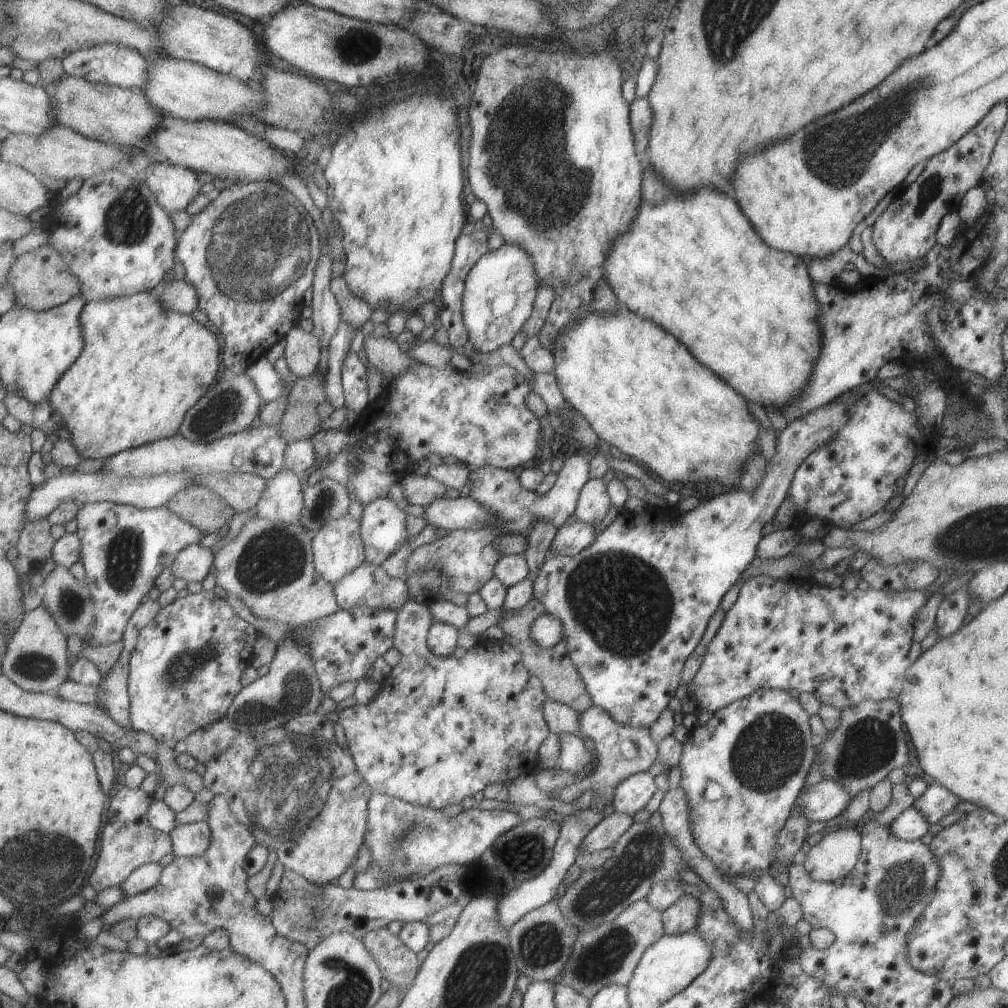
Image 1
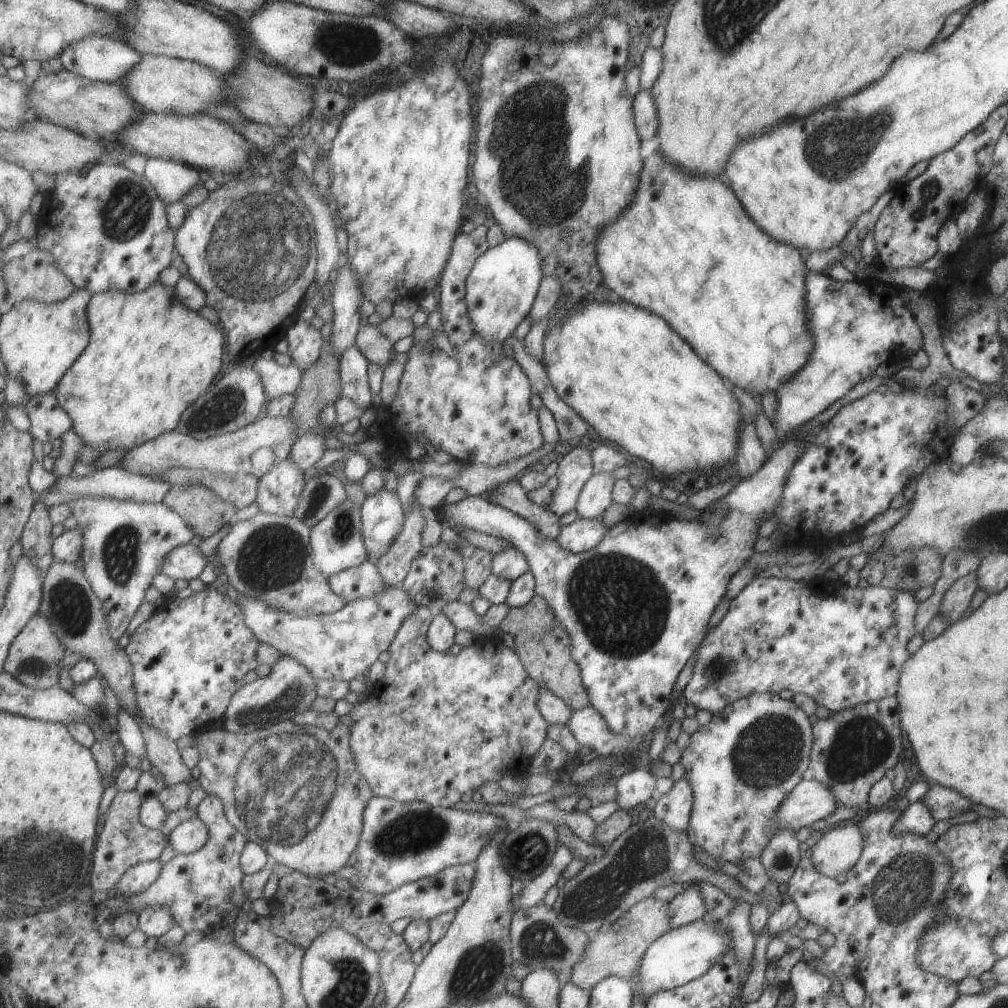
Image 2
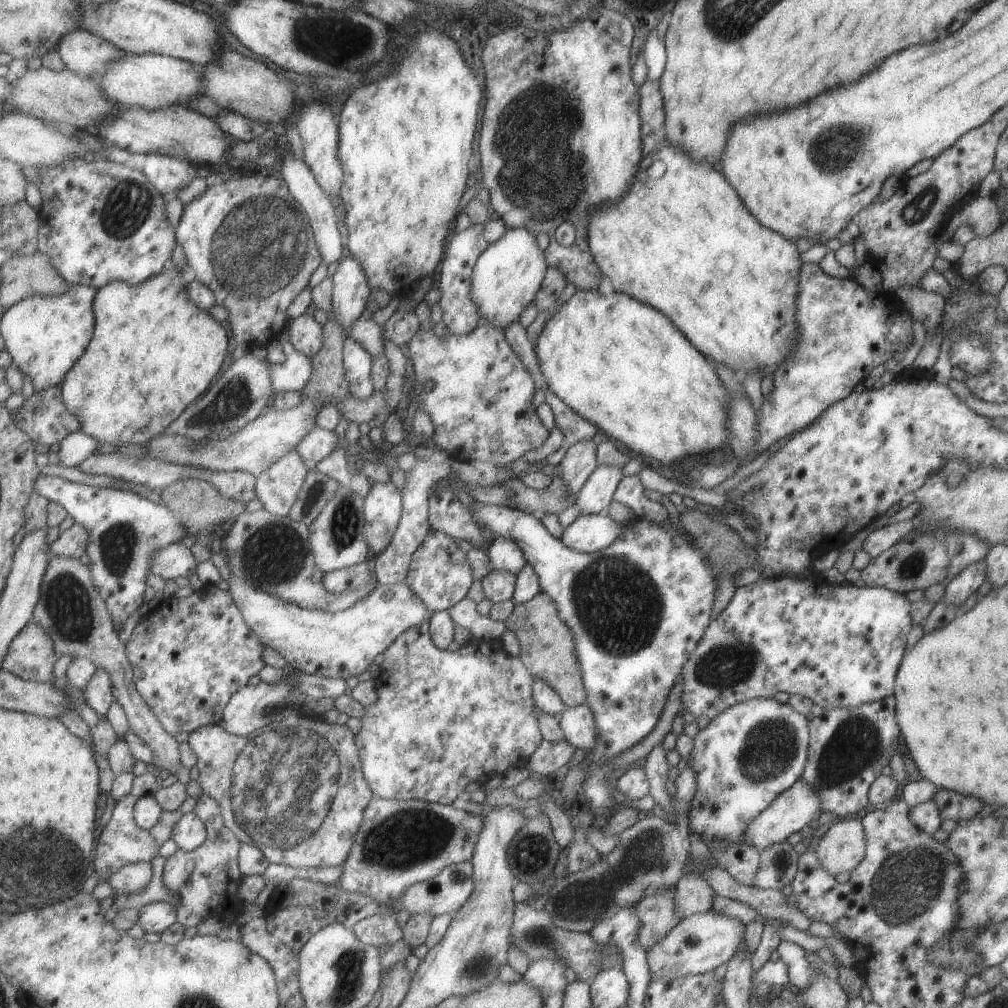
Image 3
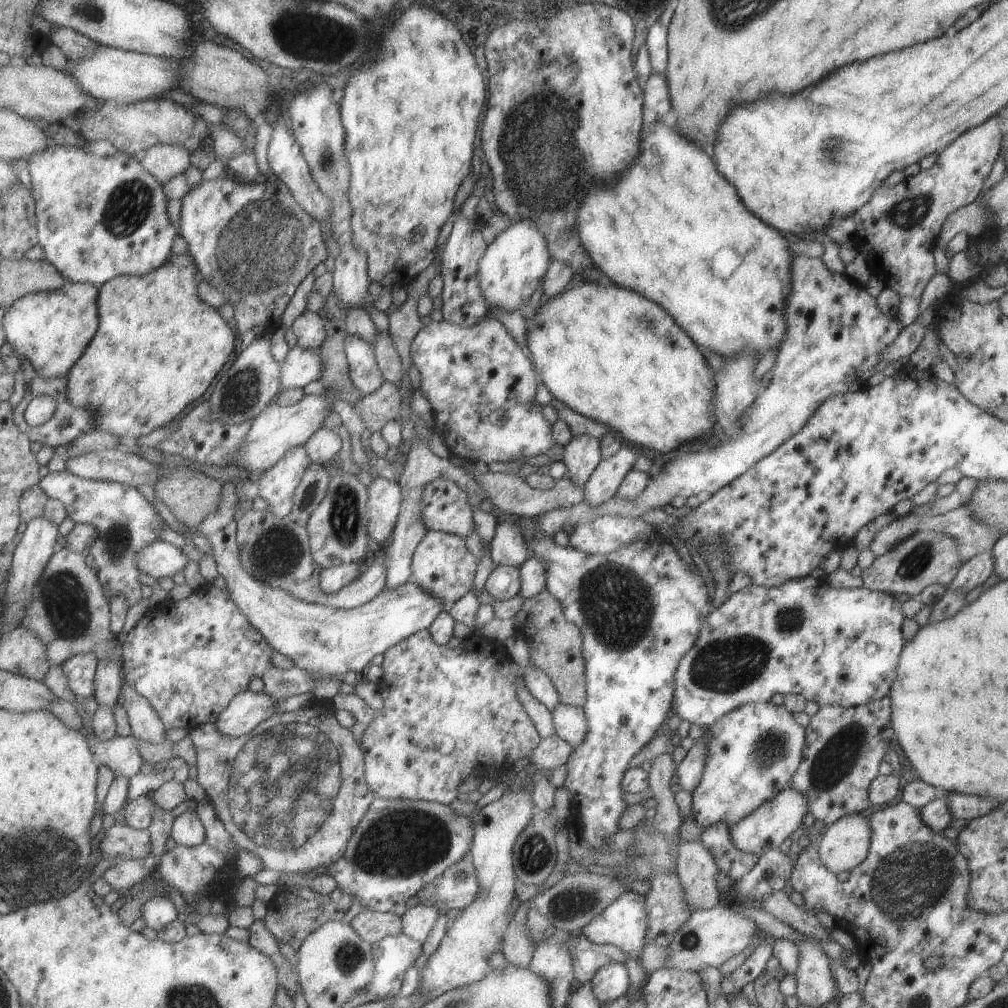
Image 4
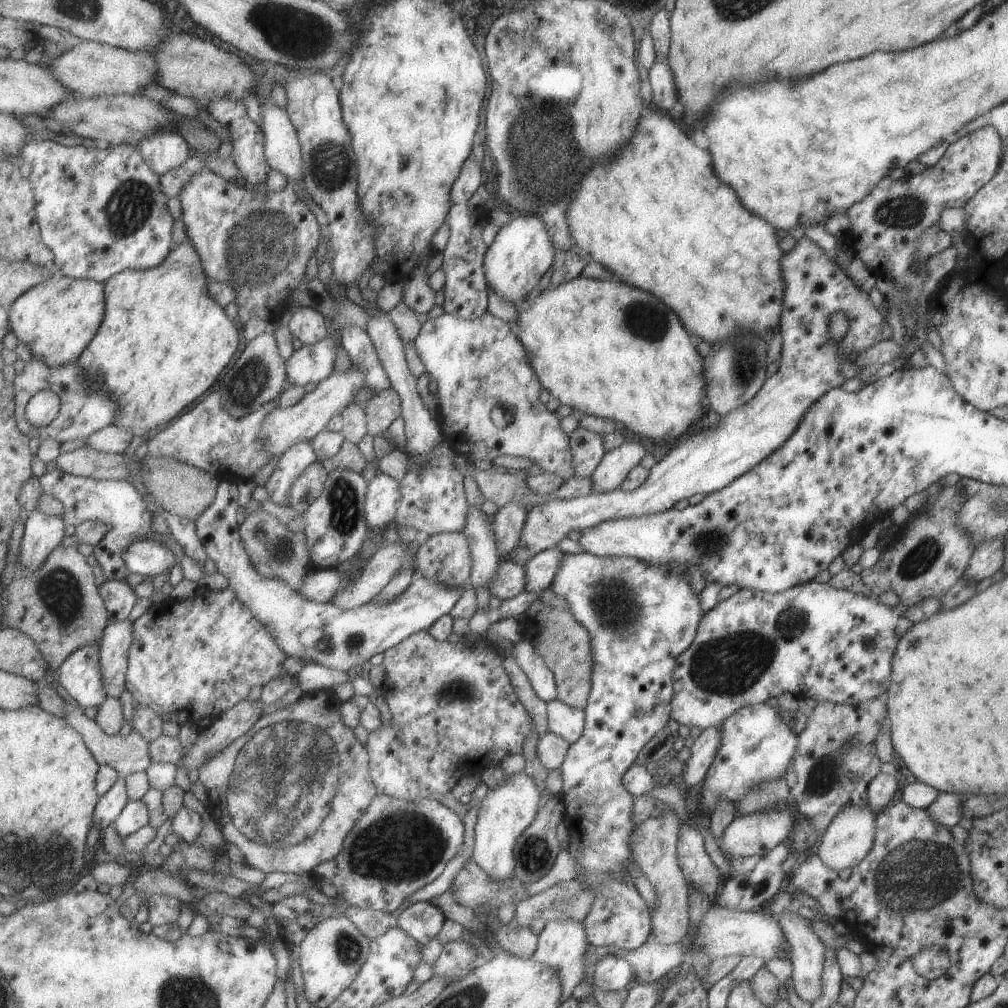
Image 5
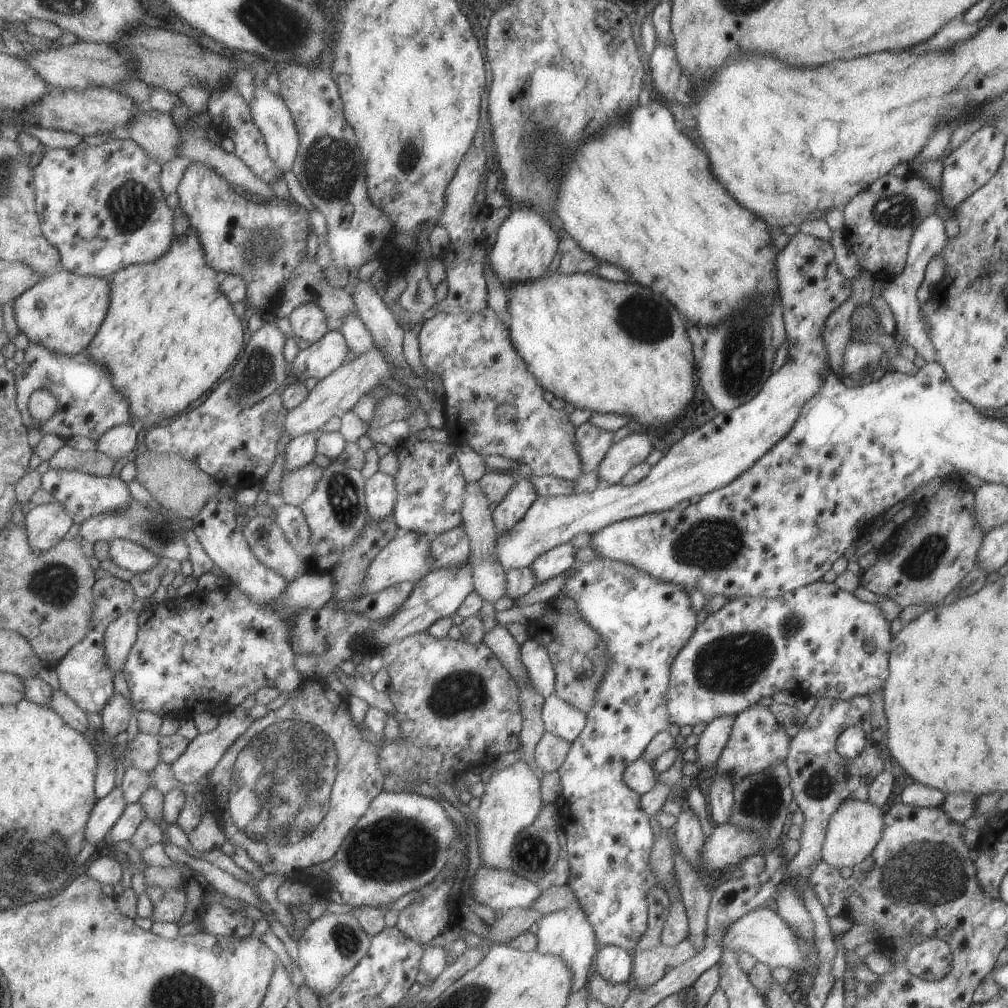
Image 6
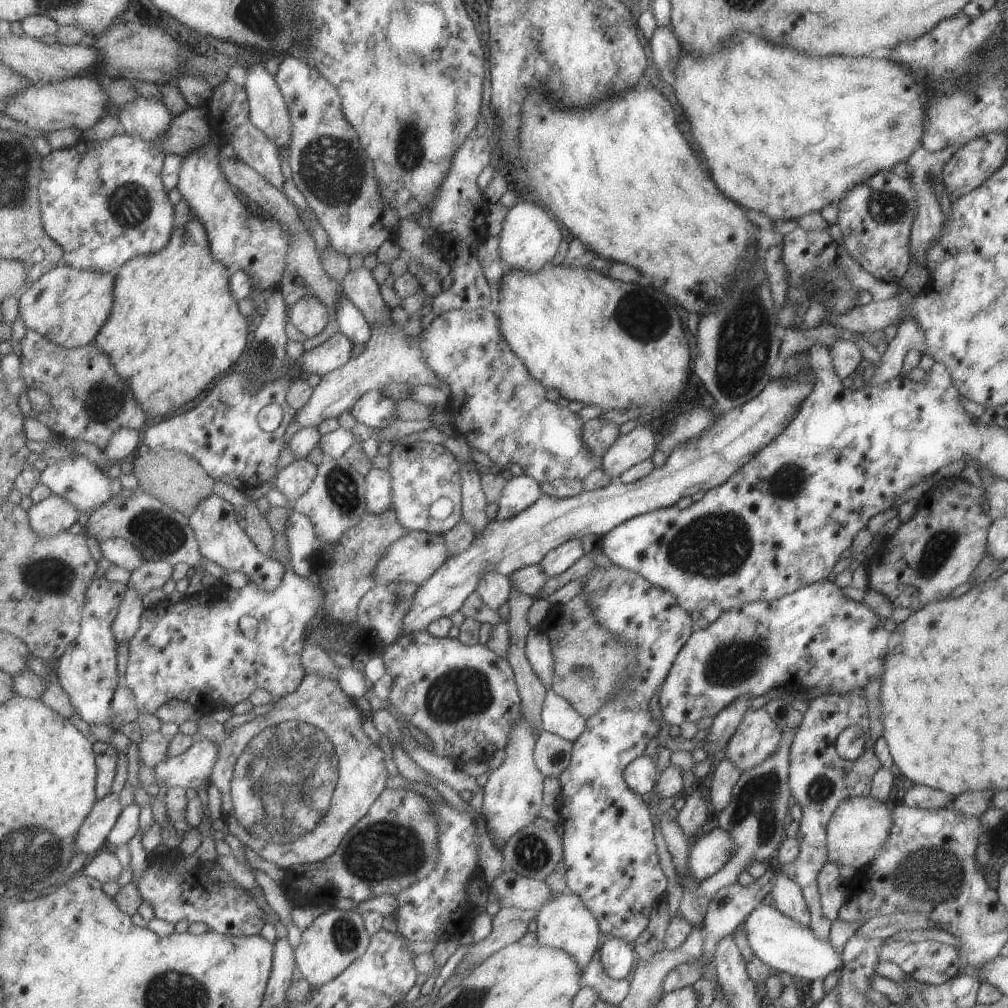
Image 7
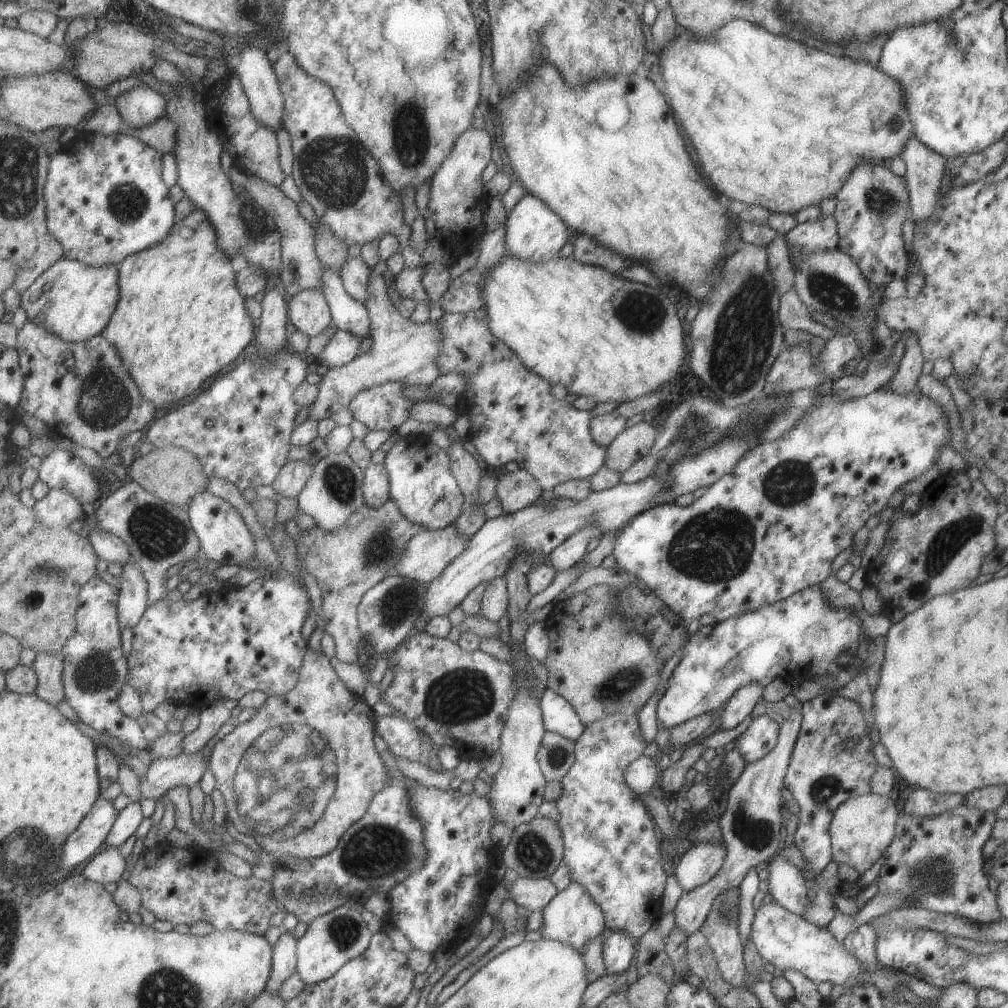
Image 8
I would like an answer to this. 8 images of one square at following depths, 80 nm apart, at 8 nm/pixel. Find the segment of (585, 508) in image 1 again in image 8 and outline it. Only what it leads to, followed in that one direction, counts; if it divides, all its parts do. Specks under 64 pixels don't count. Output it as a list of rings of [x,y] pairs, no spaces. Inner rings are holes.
[[[639,423],[623,429],[607,447],[604,466],[622,473],[652,447],[657,427],[652,423]]]

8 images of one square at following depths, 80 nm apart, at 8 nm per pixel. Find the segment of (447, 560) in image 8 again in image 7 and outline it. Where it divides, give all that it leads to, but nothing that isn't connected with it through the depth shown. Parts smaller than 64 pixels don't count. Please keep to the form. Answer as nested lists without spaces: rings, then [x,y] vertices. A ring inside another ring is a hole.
[[[410,531],[401,540],[393,543],[385,556],[377,563],[374,572],[375,586],[391,583],[415,583],[422,585],[439,570],[439,567],[449,559],[446,540],[443,535],[425,531]]]

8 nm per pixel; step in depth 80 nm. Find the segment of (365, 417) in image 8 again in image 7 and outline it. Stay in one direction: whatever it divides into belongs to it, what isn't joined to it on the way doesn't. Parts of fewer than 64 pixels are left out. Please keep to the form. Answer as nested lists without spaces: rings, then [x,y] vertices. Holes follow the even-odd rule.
[[[374,390],[363,395],[351,411],[359,423],[380,429],[383,426],[390,427],[391,422],[398,418],[396,402],[391,398],[385,398],[380,390]]]

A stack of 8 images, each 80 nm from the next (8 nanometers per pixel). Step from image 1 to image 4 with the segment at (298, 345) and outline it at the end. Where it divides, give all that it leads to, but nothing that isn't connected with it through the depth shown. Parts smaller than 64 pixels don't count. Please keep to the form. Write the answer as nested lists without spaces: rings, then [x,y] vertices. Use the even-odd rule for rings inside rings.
[[[307,309],[292,326],[297,344],[306,349],[320,349],[328,338],[325,320],[316,312]]]

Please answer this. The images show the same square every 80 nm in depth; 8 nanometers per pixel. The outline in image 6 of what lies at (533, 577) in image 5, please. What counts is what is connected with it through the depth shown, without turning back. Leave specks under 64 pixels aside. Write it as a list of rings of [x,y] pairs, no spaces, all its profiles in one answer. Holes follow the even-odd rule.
[[[567,542],[551,548],[537,558],[530,566],[536,574],[537,582],[544,583],[547,579],[564,574],[575,561],[575,550],[576,548]]]

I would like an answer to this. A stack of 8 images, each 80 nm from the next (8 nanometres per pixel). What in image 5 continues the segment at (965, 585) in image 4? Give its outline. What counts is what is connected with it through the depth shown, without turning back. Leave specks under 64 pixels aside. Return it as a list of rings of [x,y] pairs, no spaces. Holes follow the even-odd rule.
[[[1002,539],[979,543],[972,550],[961,577],[971,580],[970,584],[977,584],[1000,569],[1003,557]]]

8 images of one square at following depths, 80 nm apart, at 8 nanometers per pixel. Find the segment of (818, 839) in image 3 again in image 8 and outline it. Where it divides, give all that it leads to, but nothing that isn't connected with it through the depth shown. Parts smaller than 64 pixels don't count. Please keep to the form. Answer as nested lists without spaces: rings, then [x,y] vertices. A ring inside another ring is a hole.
[[[871,792],[854,795],[833,811],[828,828],[831,861],[837,865],[847,864],[861,876],[883,854],[884,848],[893,838],[899,813],[892,799],[893,797],[882,797]]]

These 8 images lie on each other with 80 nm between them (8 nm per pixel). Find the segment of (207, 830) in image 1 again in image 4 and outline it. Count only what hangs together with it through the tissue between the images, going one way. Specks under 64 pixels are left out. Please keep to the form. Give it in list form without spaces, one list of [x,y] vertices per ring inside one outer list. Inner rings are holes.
[[[194,807],[175,818],[173,825],[171,835],[179,845],[196,847],[207,840],[205,825]]]

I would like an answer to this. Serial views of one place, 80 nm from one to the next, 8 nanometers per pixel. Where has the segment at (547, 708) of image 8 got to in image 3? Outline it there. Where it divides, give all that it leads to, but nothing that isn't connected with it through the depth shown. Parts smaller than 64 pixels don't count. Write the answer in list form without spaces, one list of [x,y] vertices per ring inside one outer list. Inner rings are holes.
[[[587,703],[577,707],[565,707],[565,710],[558,716],[558,721],[565,742],[574,749],[581,748],[589,751],[598,743],[593,713]]]

